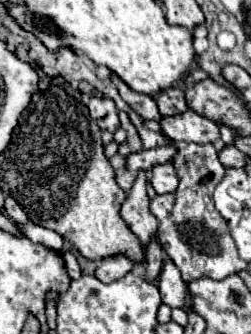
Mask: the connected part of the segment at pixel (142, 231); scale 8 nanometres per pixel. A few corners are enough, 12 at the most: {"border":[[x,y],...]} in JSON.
{"border":[[146,171],[122,205],[122,217],[146,247],[158,219],[150,213]]}

